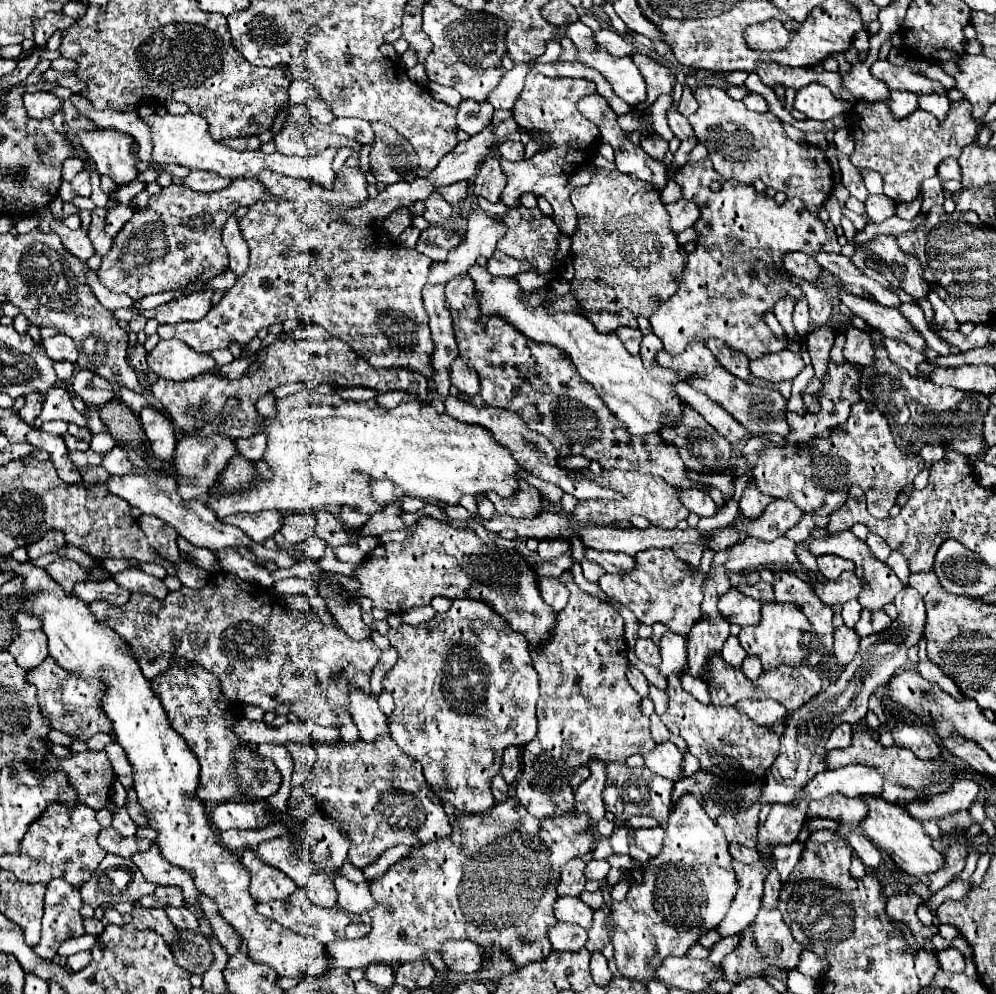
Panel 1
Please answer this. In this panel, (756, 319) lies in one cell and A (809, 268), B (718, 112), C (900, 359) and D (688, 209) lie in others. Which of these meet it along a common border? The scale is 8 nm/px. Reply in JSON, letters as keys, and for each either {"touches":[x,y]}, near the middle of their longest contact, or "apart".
{"A":{"touches":[792,252]},"B":{"touches":[725,177]},"C":"apart","D":{"touches":[696,205]}}

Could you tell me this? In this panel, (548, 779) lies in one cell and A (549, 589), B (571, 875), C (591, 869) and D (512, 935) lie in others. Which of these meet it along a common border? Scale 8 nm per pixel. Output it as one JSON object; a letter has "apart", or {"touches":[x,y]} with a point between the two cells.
{"A":{"touches":[568,591]},"B":"apart","C":"apart","D":{"touches":[538,816]}}

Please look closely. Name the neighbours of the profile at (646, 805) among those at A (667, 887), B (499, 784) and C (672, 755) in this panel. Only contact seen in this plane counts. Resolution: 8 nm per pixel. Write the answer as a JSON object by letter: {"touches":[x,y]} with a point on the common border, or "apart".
{"A":{"touches":[668,816]},"B":"apart","C":{"touches":[658,774]}}

